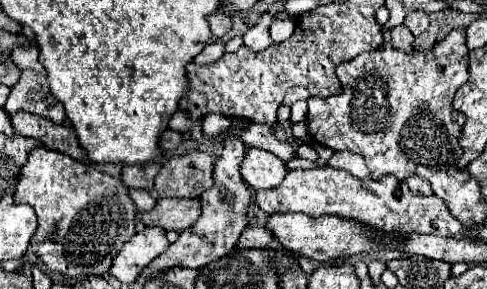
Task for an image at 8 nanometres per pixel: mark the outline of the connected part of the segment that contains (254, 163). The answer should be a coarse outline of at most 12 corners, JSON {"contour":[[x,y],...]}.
{"contour":[[248,148],[242,178],[256,192],[276,188],[288,170],[274,154]]}

